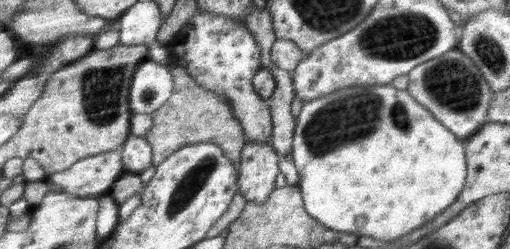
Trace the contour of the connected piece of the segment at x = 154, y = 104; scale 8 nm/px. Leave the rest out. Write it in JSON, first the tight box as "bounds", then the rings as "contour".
{"bounds":[130,60,174,114],"contour":[[[145,60],[135,70],[130,89],[130,106],[135,113],[151,114],[170,100],[174,92],[174,78],[170,66]]]}

